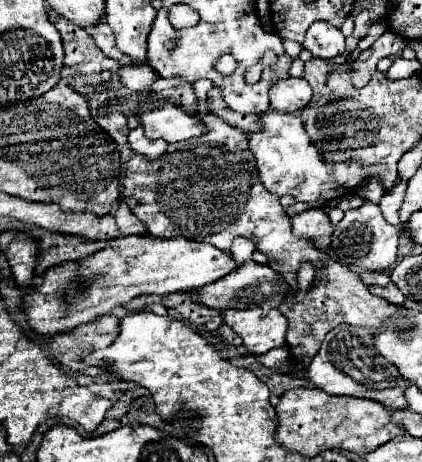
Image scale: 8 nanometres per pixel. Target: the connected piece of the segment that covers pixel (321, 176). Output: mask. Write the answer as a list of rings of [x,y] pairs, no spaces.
[[[264,113],[260,117],[262,133],[250,133],[250,151],[256,157],[260,179],[270,193],[292,195],[296,201],[324,207],[326,203],[344,197],[368,179],[360,163],[326,163],[322,153],[310,141],[298,113]]]

